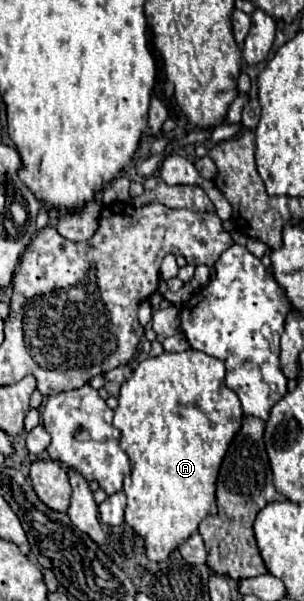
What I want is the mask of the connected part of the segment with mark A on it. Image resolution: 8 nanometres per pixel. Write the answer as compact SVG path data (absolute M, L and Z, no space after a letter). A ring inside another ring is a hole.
M184 350L184 352L164 352L156 358L146 358L138 364L138 368L134 370L132 378L128 382L122 384L122 390L120 390L120 398L118 398L118 408L114 410L114 426L122 432L120 436L120 448L128 454L130 462L132 462L132 476L128 482L124 482L124 494L128 498L128 506L126 506L126 518L124 522L138 534L144 538L144 548L146 548L146 556L152 560L152 562L162 562L166 560L184 540L188 540L188 536L192 536L196 530L198 530L198 524L210 516L210 514L216 514L216 478L218 478L218 472L220 472L220 464L222 464L222 458L224 454L228 452L228 446L232 442L232 438L236 436L236 432L240 430L240 424L242 424L242 408L240 408L240 400L238 396L224 384L224 376L226 376L226 366L222 360L218 358L212 358L204 352L198 352L198 350Z

